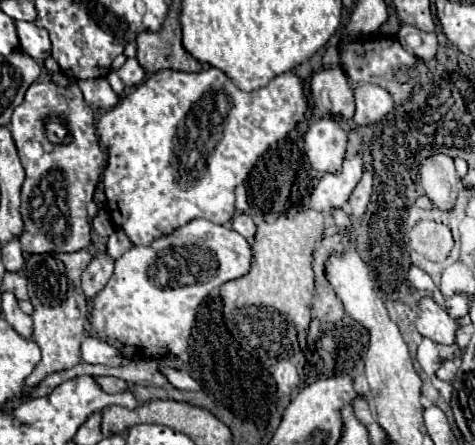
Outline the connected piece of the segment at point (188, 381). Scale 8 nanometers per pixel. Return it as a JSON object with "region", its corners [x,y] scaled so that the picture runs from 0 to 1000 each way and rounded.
{"region":[[[345,825],[341,834],[349,838],[354,856],[358,856],[371,874],[404,874],[404,879],[417,879],[417,874],[421,874],[417,856],[408,856],[392,834],[366,834],[366,829],[358,829],[358,825]]]}

